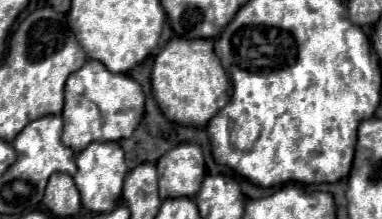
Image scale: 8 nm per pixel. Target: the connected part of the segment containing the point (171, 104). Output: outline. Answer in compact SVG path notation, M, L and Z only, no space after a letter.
M171 39L155 57L151 85L163 115L173 123L205 127L207 121L227 103L229 81L213 51L211 39Z

